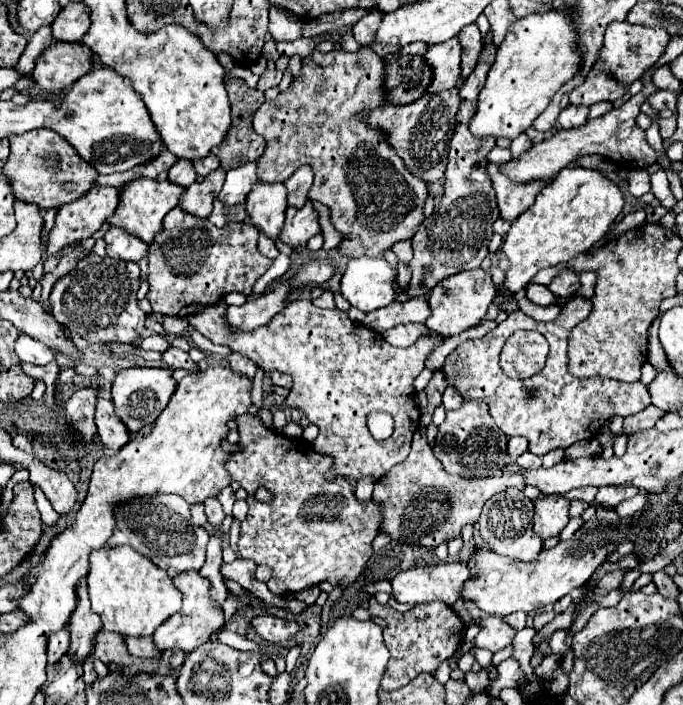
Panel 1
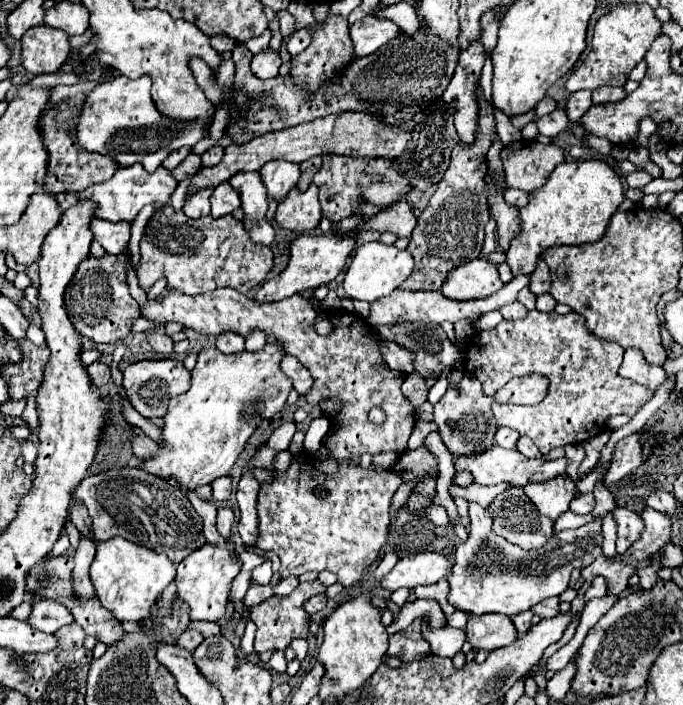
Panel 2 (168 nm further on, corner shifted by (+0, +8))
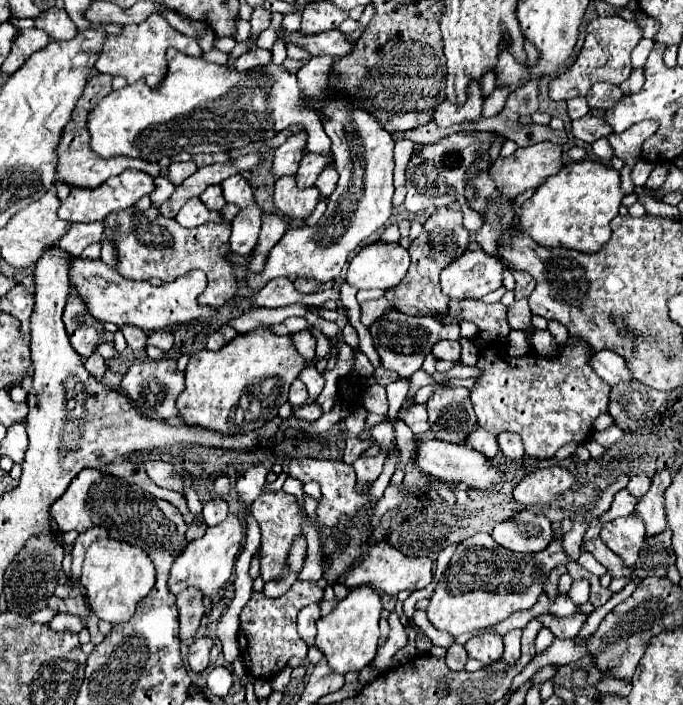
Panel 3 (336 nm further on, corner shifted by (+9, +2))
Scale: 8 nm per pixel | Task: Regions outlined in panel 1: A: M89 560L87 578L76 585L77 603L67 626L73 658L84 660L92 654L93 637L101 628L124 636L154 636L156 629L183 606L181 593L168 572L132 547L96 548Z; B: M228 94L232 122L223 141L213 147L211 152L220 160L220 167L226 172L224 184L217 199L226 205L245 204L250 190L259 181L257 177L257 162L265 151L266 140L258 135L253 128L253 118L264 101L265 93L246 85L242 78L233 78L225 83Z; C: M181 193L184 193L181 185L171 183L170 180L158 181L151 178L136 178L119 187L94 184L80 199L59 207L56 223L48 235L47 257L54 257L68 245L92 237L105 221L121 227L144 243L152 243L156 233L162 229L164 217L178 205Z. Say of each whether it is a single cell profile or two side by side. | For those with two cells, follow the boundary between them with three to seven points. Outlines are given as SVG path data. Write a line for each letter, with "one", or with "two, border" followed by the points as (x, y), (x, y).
A: two, border (87, 578), (86, 583), (90, 605), (99, 616), (102, 627)
B: two, border (256, 162), (245, 162), (227, 171)
C: two, border (119, 187), (117, 204), (107, 220)

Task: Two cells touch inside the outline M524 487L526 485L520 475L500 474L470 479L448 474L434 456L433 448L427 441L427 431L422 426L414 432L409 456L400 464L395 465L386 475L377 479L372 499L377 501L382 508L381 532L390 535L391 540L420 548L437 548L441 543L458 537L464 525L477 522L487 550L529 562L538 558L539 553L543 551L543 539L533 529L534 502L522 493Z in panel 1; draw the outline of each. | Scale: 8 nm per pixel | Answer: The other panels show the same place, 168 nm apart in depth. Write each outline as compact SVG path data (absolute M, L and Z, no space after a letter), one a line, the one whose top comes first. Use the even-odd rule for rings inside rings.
M422 426L414 432L409 456L377 479L372 499L382 508L381 532L390 535L391 540L420 548L437 548L441 543L458 537L464 525L478 522L483 505L492 496L508 488L523 490L524 487L520 475L500 474L470 479L448 474L434 456L427 441L427 431Z
M508 488L497 493L483 505L479 521L479 532L487 550L498 555L513 557L526 562L534 561L543 551L543 539L533 529L534 502L522 490Z

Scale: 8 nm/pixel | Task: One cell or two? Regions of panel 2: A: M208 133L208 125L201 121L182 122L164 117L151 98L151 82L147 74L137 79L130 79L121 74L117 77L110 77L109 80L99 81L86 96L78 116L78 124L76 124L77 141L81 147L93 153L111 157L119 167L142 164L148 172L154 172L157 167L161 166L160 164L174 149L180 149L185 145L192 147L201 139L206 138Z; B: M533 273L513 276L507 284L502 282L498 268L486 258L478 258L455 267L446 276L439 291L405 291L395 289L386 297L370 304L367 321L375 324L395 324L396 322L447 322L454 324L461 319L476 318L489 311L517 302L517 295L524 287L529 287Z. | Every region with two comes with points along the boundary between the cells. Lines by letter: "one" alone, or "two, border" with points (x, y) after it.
A: one
B: two, border (505, 284), (490, 296), (472, 300), (451, 300), (439, 292)

